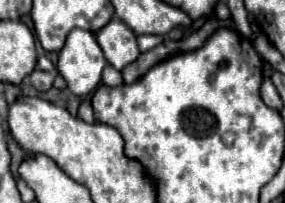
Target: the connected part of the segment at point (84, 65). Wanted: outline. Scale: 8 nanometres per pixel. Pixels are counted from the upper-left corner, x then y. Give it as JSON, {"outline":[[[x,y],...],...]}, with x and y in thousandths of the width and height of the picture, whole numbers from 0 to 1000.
{"outline":[[[253,143],[204,281],[204,360],[232,389],[260,468],[316,468],[358,389],[372,291],[330,172],[295,143]]]}

